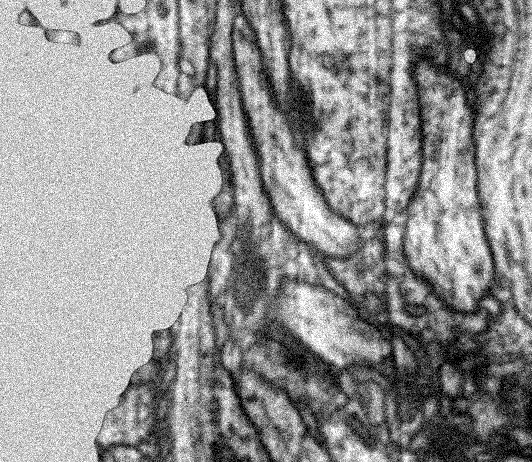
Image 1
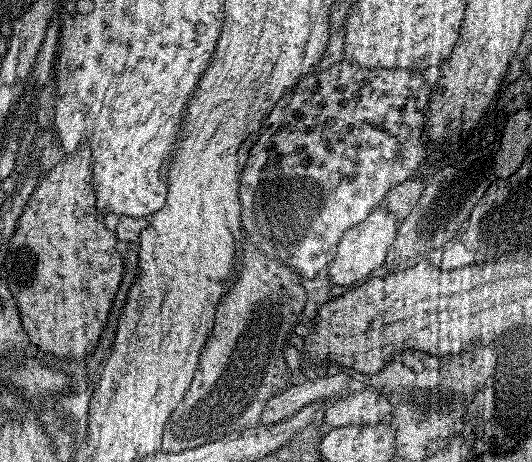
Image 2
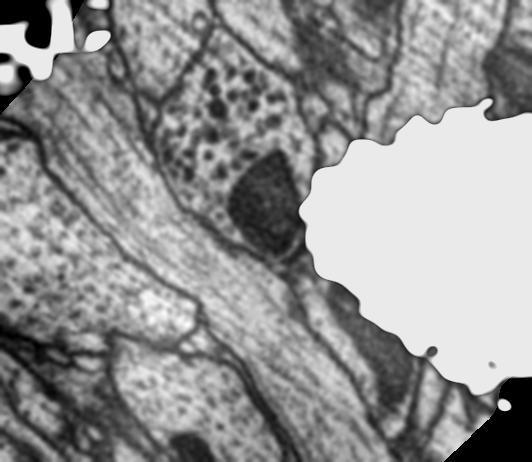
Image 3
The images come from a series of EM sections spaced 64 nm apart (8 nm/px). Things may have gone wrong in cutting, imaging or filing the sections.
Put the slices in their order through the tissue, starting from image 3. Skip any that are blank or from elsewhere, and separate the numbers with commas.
3, 2, 1

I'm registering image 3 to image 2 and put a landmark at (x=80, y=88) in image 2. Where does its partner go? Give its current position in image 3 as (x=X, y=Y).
(x=57, y=323)

